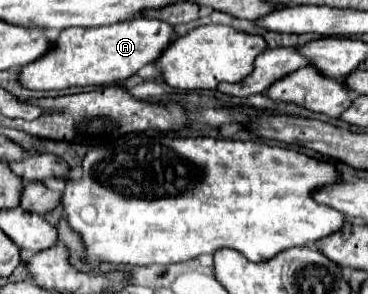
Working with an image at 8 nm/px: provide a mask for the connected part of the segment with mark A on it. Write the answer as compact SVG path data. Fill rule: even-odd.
M135 18L133 22L121 22L121 26L99 26L99 28L69 28L63 30L53 42L53 50L45 54L45 58L39 58L37 62L31 62L29 66L23 66L19 70L19 84L29 90L65 90L71 86L109 86L119 80L129 78L145 64L151 64L163 48L171 42L173 26L161 20L149 20L149 18Z

